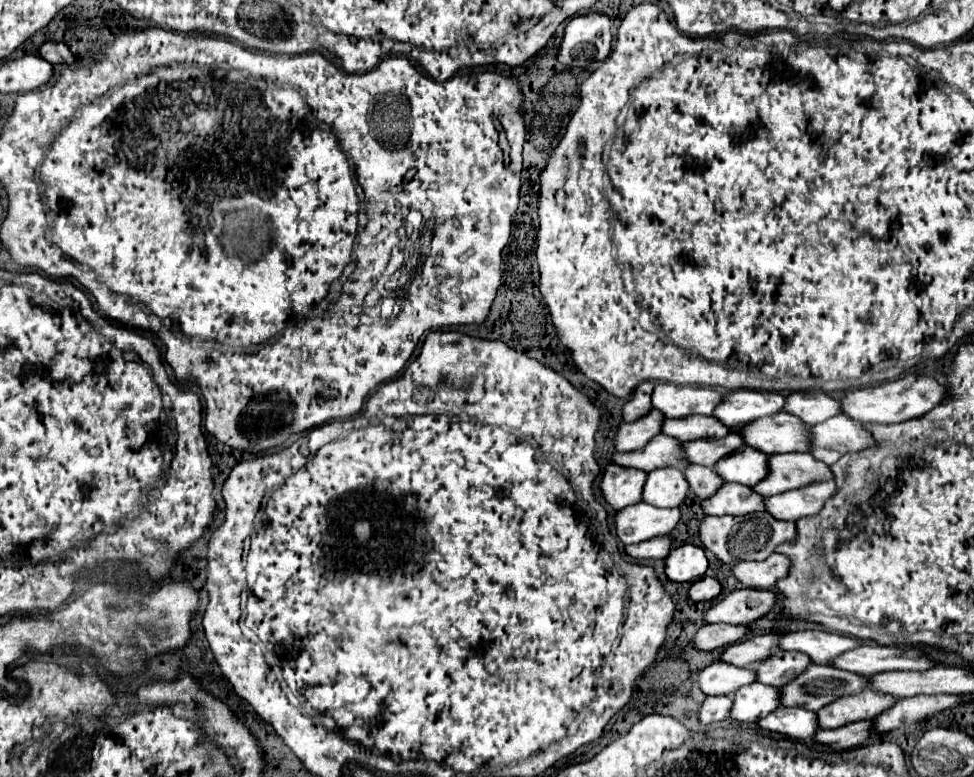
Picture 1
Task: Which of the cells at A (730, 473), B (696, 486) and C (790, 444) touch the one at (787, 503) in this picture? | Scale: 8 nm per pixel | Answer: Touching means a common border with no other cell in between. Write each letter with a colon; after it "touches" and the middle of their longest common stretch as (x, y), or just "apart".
A: apart
B: apart
C: apart

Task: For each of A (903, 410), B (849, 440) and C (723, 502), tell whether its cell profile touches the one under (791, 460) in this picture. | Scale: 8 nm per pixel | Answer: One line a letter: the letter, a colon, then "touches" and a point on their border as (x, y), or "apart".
A: apart
B: touches (817, 460)
C: touches (756, 493)

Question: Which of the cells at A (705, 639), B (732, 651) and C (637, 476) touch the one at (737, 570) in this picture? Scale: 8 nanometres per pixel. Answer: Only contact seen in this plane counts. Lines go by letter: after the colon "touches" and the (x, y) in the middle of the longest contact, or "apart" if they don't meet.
A: apart
B: apart
C: apart

